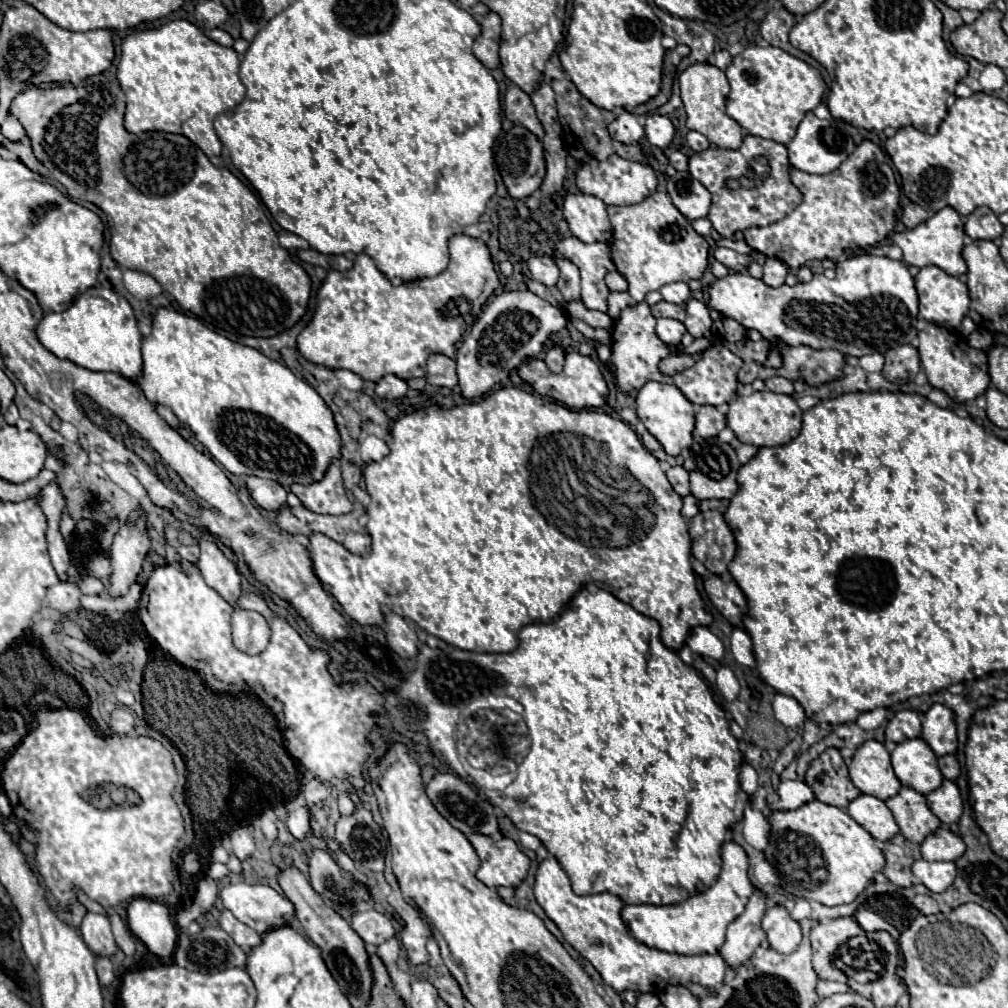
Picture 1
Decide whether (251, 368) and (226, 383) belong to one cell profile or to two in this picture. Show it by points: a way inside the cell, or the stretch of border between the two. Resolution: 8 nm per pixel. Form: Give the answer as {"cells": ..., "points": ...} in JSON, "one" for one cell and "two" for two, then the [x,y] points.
{"cells":"one","points":[[235,370]]}

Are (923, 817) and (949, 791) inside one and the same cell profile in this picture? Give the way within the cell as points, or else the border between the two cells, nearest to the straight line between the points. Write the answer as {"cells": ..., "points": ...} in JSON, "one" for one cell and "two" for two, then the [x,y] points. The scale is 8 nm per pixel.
{"cells":"two","points":[[925,796],[926,803],[928,804],[930,811],[932,811],[932,813],[934,813],[934,815],[938,817],[943,826]]}

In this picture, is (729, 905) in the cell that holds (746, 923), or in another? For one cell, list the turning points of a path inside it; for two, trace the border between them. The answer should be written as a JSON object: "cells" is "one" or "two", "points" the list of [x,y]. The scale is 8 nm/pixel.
{"cells":"two","points":[[718,953],[725,941],[727,928],[734,922],[736,917],[739,917],[744,912],[750,897],[756,891]]}

